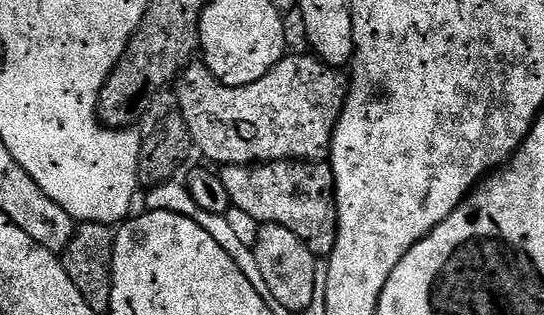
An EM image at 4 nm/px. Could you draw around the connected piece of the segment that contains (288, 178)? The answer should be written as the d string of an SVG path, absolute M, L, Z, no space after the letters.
M287 160L284 162L264 162L253 166L236 166L221 171L224 188L228 188L233 209L248 212L260 224L271 222L296 232L300 240L316 256L328 256L336 248L338 235L338 199L334 192L334 171L325 161L308 162Z

